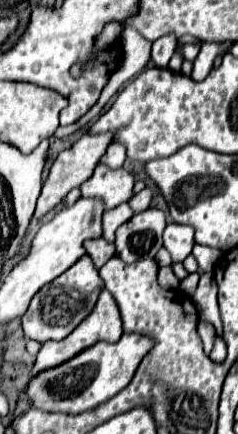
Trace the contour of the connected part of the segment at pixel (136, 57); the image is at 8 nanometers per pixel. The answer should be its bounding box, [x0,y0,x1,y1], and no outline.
[55,29,151,137]

